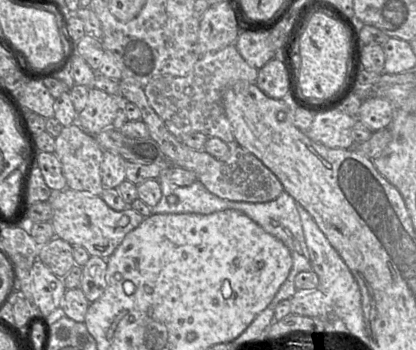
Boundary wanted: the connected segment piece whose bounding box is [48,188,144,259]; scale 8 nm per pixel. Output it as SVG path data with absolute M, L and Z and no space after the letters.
M69 188L53 192L48 202L52 207L51 223L55 236L71 245L82 246L90 256L103 259L112 255L125 236L144 219L130 206L122 211L115 211L103 201L100 195L92 195Z

